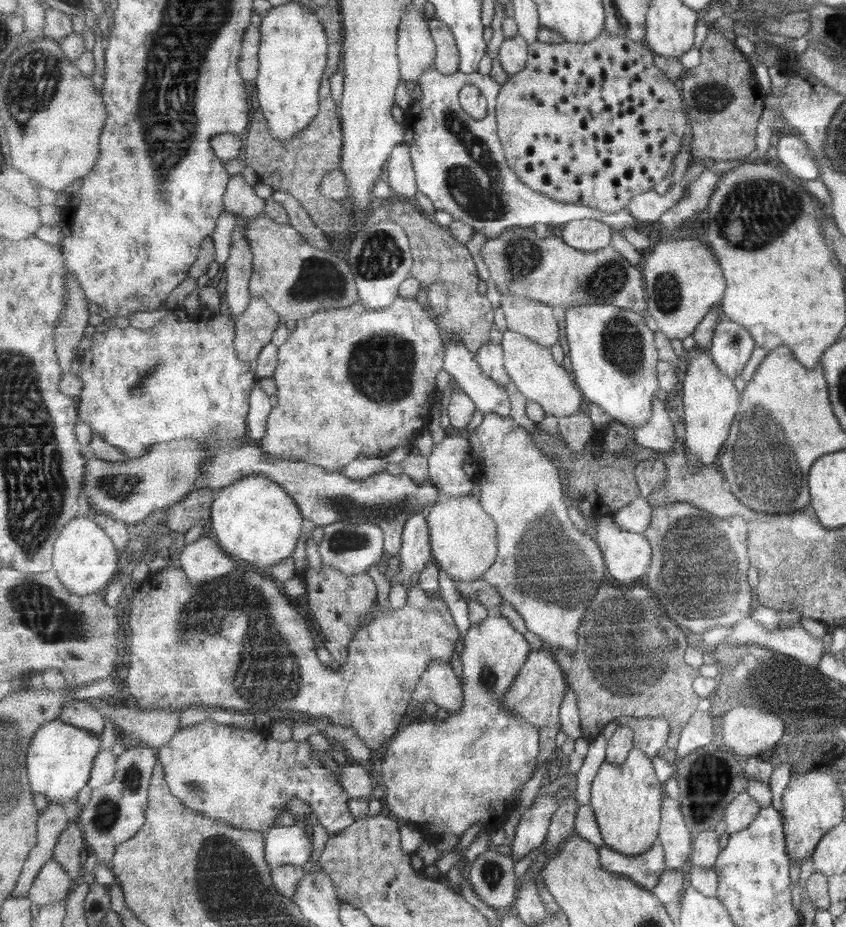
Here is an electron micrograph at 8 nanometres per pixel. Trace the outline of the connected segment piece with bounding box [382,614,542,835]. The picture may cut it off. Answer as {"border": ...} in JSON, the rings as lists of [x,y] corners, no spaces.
{"border":[[[504,614],[490,615],[482,623],[473,624],[464,642],[462,662],[466,706],[462,712],[452,713],[444,721],[428,719],[400,728],[393,736],[382,764],[387,806],[401,822],[417,822],[430,830],[430,834],[452,832],[463,835],[474,824],[489,822],[500,828],[516,810],[522,789],[541,762],[541,730],[506,706],[506,693],[514,687],[514,681],[533,652],[530,642]]]}

